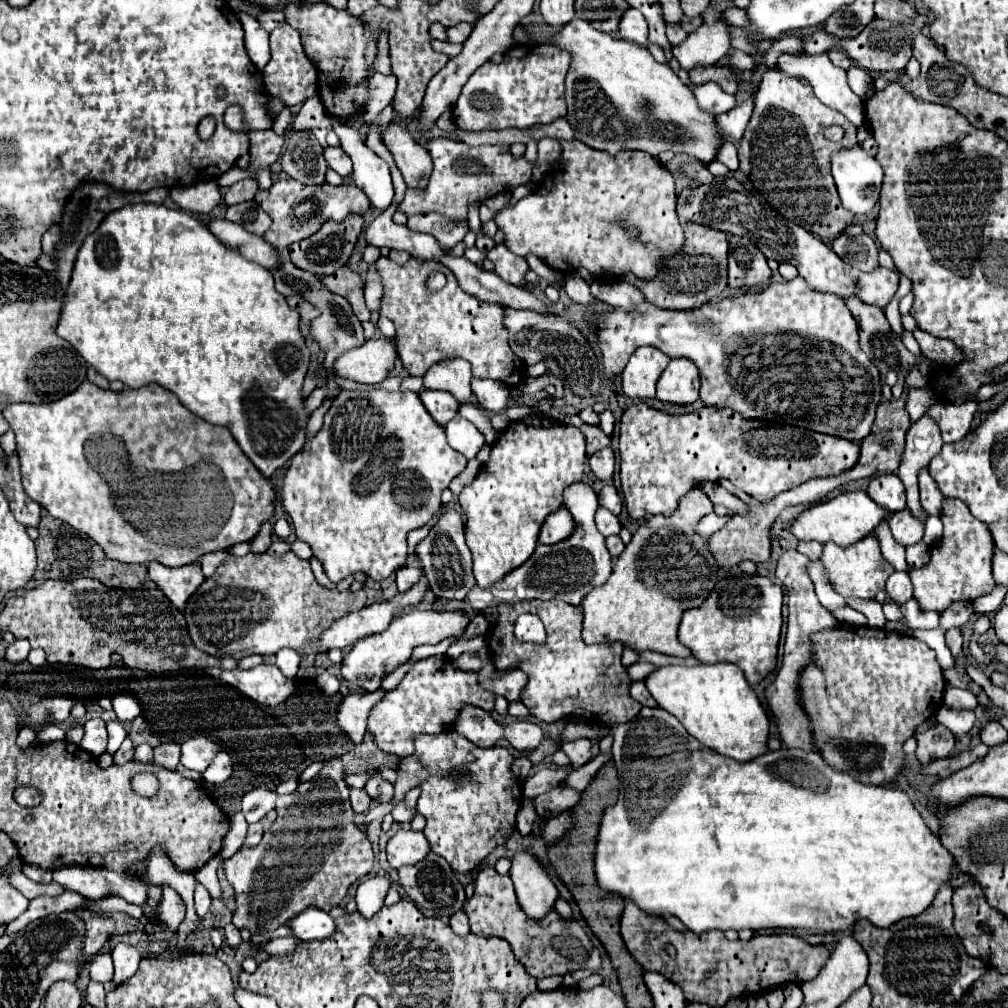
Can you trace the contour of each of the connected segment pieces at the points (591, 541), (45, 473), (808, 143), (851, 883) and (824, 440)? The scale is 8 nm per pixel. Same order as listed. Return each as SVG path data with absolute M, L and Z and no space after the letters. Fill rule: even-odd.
M587 482L571 484L565 490L565 504L571 516L577 522L577 528L571 538L545 546L539 544L531 558L523 562L515 572L509 572L499 580L499 584L491 584L491 588L479 588L473 586L467 594L465 602L473 610L483 610L487 606L499 606L499 604L511 604L513 600L563 600L571 606L579 606L583 602L583 596L591 592L591 588L603 586L607 578L611 576L611 554L605 548L605 536L595 526L595 510L597 510L597 494Z
M85 380L75 392L57 402L15 402L3 410L3 416L17 436L23 488L29 498L41 504L53 518L91 536L111 560L127 564L147 564L155 560L171 568L187 566L207 552L225 550L239 542L251 542L261 530L261 524L273 518L273 504L277 498L275 488L269 478L257 472L255 464L243 454L231 432L225 426L213 426L191 414L179 404L175 394L159 384L113 392L101 390ZM127 454L139 472L163 474L133 478ZM197 462L211 462L215 468L195 468Z
M771 68L761 80L755 94L753 116L739 142L739 168L783 218L795 220L795 224L819 238L835 240L853 222L853 216L839 204L839 194L831 180L829 158L839 150L835 142L823 136L823 130L831 124L839 124L845 130L839 144L857 144L857 128L843 114L821 104L807 80L791 78L779 68ZM791 192L803 194L791 196Z
M643 708L635 720L613 726L611 736L613 736L611 754L615 768L619 772L621 802L617 802L615 808L609 806L601 820L595 852L597 882L603 890L621 894L625 900L635 902L641 910L653 916L663 916L665 912L677 916L695 934L707 932L711 928L719 930L793 928L809 932L841 932L853 926L855 920L861 918L867 918L871 924L879 928L889 928L901 918L917 916L923 910L927 910L933 904L935 892L941 888L941 884L949 884L953 878L951 854L943 848L939 838L927 828L921 814L913 808L905 792L889 786L865 786L855 778L847 776L847 772L833 770L813 750L781 748L777 752L767 752L751 762L737 764L735 760L719 756L717 752L699 744L699 740L689 736L683 724L663 708Z
M641 402L629 406L621 418L619 454L621 454L621 488L625 496L625 506L629 516L637 520L655 514L669 516L677 508L679 498L687 494L687 490L697 488L699 480L717 482L719 478L727 478L729 482L733 482L733 486L745 490L749 496L761 502L771 500L777 494L797 488L799 484L811 478L837 476L851 470L859 460L859 444L795 426L779 426L765 420L745 420L741 418L741 414L733 412L731 408L715 410L703 406L693 414L671 416L653 410Z

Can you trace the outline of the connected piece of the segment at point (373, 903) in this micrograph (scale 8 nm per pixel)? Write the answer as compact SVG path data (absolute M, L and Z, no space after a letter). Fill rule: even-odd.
M373 876L373 878L361 880L361 884L357 888L357 896L355 896L359 914L363 918L375 916L383 908L387 890L389 890L389 880L383 876Z

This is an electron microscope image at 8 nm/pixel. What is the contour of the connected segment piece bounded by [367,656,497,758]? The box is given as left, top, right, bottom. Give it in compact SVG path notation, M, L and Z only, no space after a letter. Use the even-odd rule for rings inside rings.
M429 656L419 662L415 662L407 674L403 676L401 684L385 694L379 704L375 704L369 712L369 732L375 740L375 744L393 756L405 758L413 754L413 740L419 734L439 734L445 730L451 730L457 714L463 706L477 706L487 712L493 712L495 706L495 694L487 692L481 684L475 672L463 672L459 670L449 658L441 656ZM401 706L405 710L405 716L401 720Z

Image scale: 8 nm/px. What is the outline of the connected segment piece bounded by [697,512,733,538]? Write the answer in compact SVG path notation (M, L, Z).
M711 512L711 514L707 514L705 518L701 518L701 522L697 524L697 532L701 534L701 536L711 536L711 534L715 534L717 530L721 530L727 522L729 522L729 518L733 516L733 512L729 514L729 516L717 516L715 512Z

